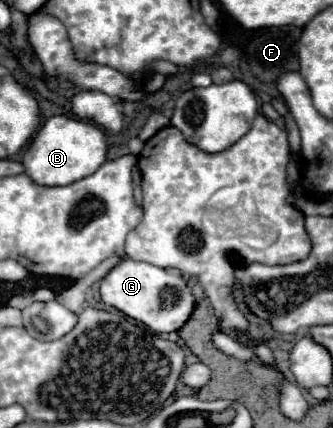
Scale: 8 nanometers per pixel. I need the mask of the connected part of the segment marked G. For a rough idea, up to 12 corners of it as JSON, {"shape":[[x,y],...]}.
{"shape":[[123,259],[101,301],[153,333],[193,313],[187,275]]}

